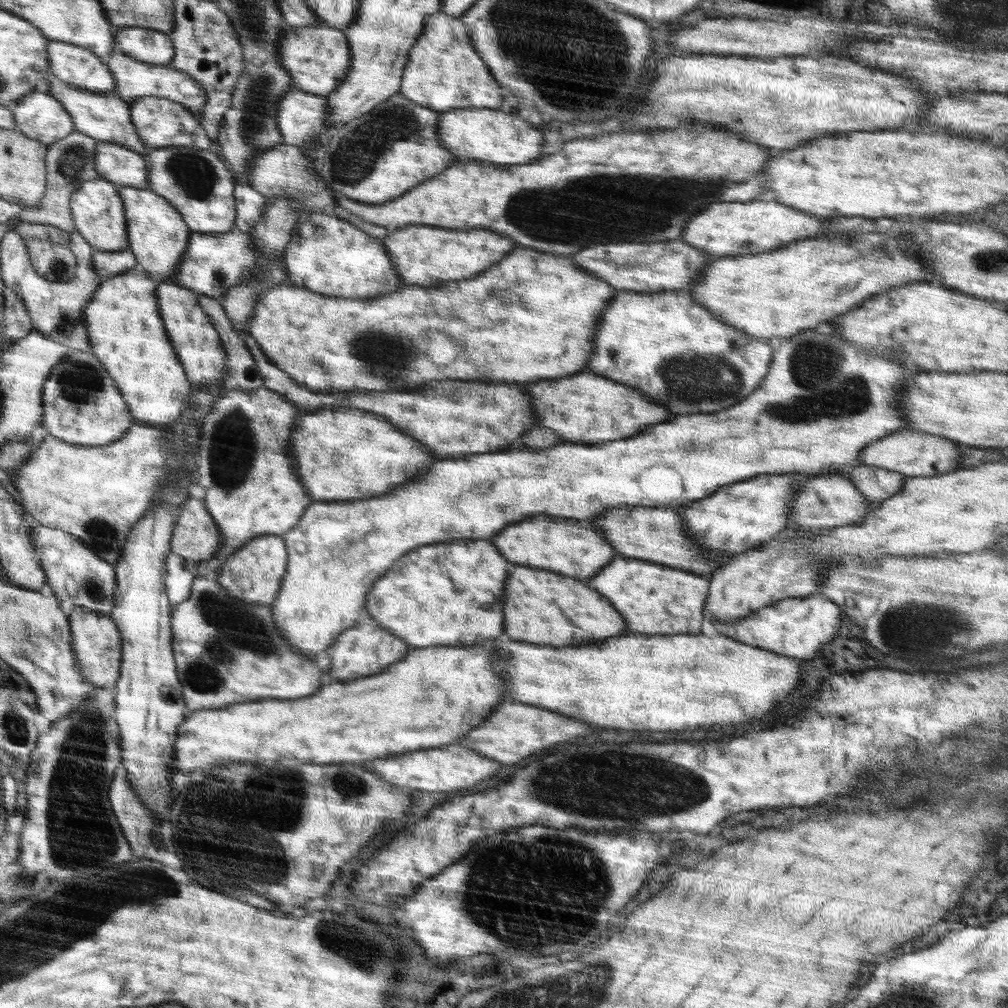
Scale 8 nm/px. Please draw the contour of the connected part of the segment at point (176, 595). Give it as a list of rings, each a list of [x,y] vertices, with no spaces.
[[[170,552],[166,561],[165,591],[172,605],[191,596],[195,573],[187,560]]]

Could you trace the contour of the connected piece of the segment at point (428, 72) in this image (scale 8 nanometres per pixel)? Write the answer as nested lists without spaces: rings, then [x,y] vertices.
[[[434,13],[425,18],[423,34],[408,52],[408,62],[401,78],[399,92],[404,97],[416,102],[416,104],[434,109],[435,111],[456,110],[458,108],[486,108],[497,109],[502,104],[502,94],[498,81],[490,73],[488,65],[478,55],[470,42],[468,27],[460,17],[446,15],[446,13]]]

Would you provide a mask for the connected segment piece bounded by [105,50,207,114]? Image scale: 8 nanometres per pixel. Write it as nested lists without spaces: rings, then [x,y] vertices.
[[[117,50],[110,54],[110,58],[105,62],[113,72],[114,79],[117,80],[117,88],[114,88],[114,92],[125,101],[132,103],[141,97],[155,96],[183,104],[195,114],[202,112],[202,108],[206,106],[207,96],[204,87],[186,72],[167,65],[150,65]]]

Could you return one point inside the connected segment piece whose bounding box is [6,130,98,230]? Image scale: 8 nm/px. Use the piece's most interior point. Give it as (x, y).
(69, 162)

